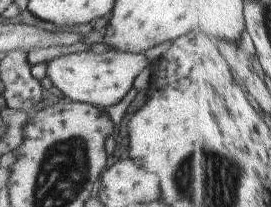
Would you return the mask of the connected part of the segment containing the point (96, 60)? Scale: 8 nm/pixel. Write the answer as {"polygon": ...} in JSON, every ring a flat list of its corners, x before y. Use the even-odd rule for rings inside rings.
{"polygon":[[80,50,47,63,47,75,52,85,62,91,72,101,88,103,106,110,108,106,118,104,134,84,134,79,144,68,151,66,144,55,105,51,91,54]]}

